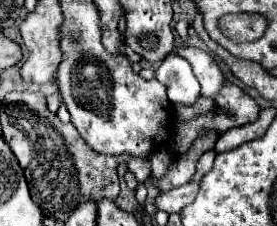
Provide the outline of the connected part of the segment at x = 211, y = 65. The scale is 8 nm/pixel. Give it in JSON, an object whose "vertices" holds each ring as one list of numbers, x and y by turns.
{"vertices":[[178,47,178,53,190,61,192,71,202,85,202,97,216,99,216,95,224,87,224,75,216,61,206,51,194,47]]}

